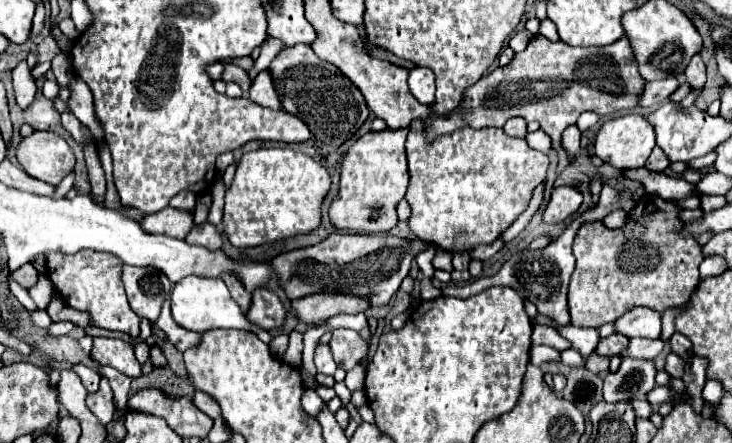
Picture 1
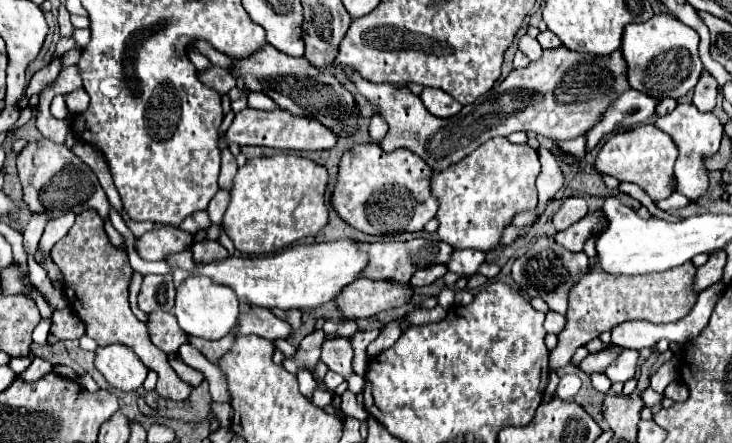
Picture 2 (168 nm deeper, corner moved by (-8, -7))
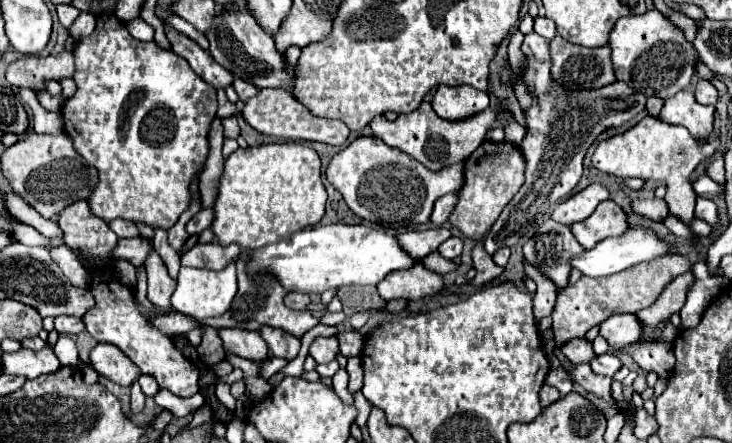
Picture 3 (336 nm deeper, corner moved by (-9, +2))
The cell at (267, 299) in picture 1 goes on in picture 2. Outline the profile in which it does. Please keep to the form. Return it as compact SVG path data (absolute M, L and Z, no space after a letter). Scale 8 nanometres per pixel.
M289 309L289 311L275 311L277 317L281 317L283 321L287 321L293 329L299 329L301 327L301 311L295 311L295 309Z

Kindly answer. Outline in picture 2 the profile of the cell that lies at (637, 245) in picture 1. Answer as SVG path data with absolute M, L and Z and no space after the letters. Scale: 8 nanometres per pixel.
M689 261L663 273L637 277L609 277L607 273L601 273L601 269L593 269L593 273L583 275L581 281L573 285L573 289L569 291L569 309L565 313L567 323L563 331L557 335L557 347L549 353L549 367L553 371L565 367L581 345L593 341L603 331L611 331L615 325L623 321L645 319L651 323L673 323L685 317L697 301L697 293L689 289L695 271L697 269Z

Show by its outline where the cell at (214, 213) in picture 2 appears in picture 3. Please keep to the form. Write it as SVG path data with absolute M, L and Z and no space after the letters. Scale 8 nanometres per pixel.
M234 258L224 270L206 270L206 268L180 268L178 272L178 286L172 294L172 308L182 314L194 316L196 320L218 318L230 310L230 304L236 296L236 262Z

